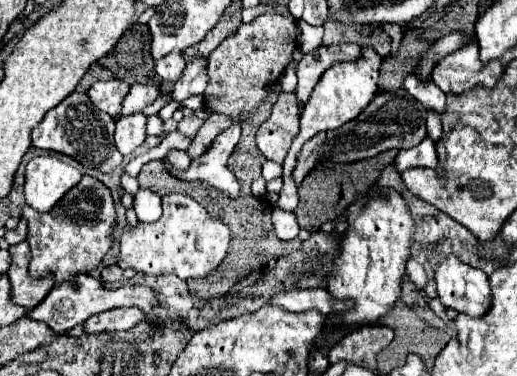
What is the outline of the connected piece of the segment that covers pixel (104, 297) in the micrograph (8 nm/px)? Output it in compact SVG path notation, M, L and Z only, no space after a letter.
M78 276L78 280L72 280L70 284L62 284L62 288L52 288L50 294L46 296L46 300L38 308L34 308L34 312L28 312L28 316L34 320L40 320L40 322L46 322L56 332L64 332L64 330L70 330L76 324L84 322L92 314L112 310L112 308L136 306L146 316L152 316L158 304L160 304L158 292L148 286L120 286L116 290L106 290L106 288L102 288L102 284L96 278Z

